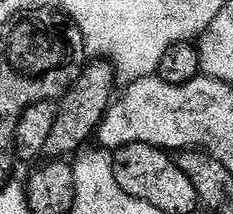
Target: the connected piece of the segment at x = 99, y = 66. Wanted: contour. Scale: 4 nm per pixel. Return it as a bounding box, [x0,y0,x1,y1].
[45,58,117,157]

